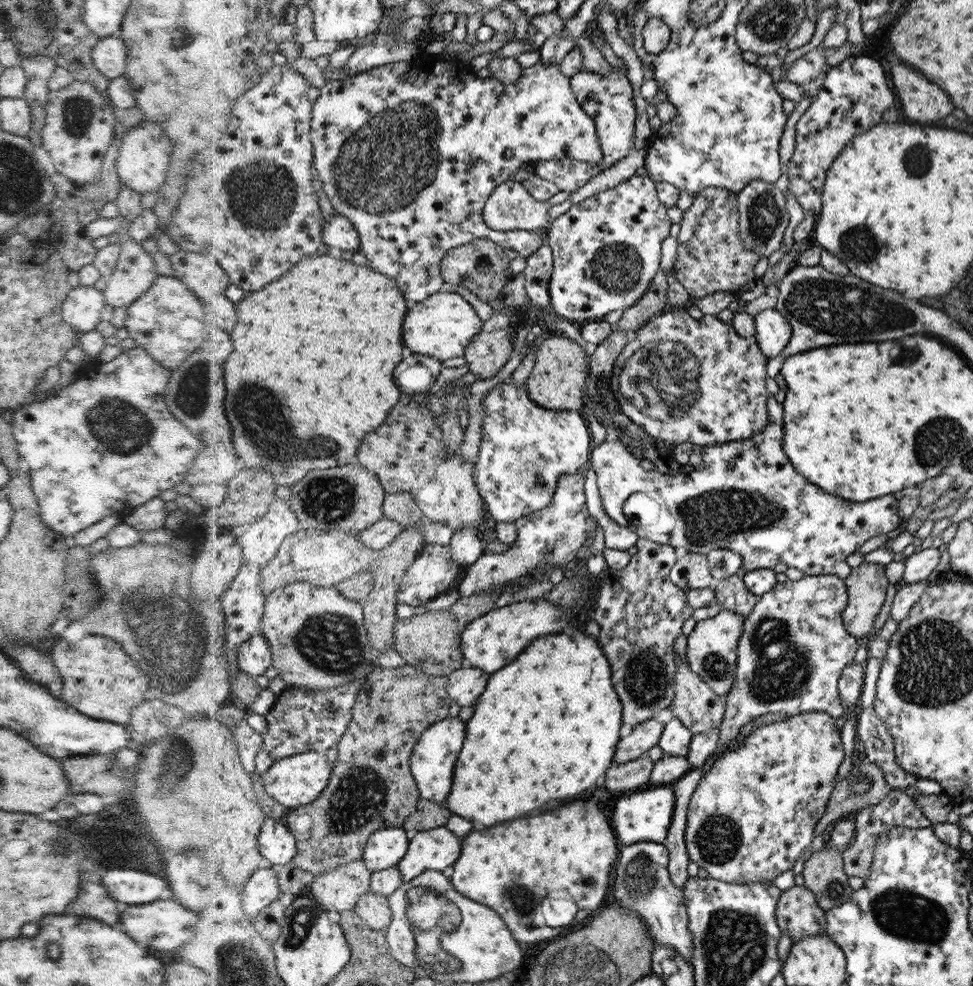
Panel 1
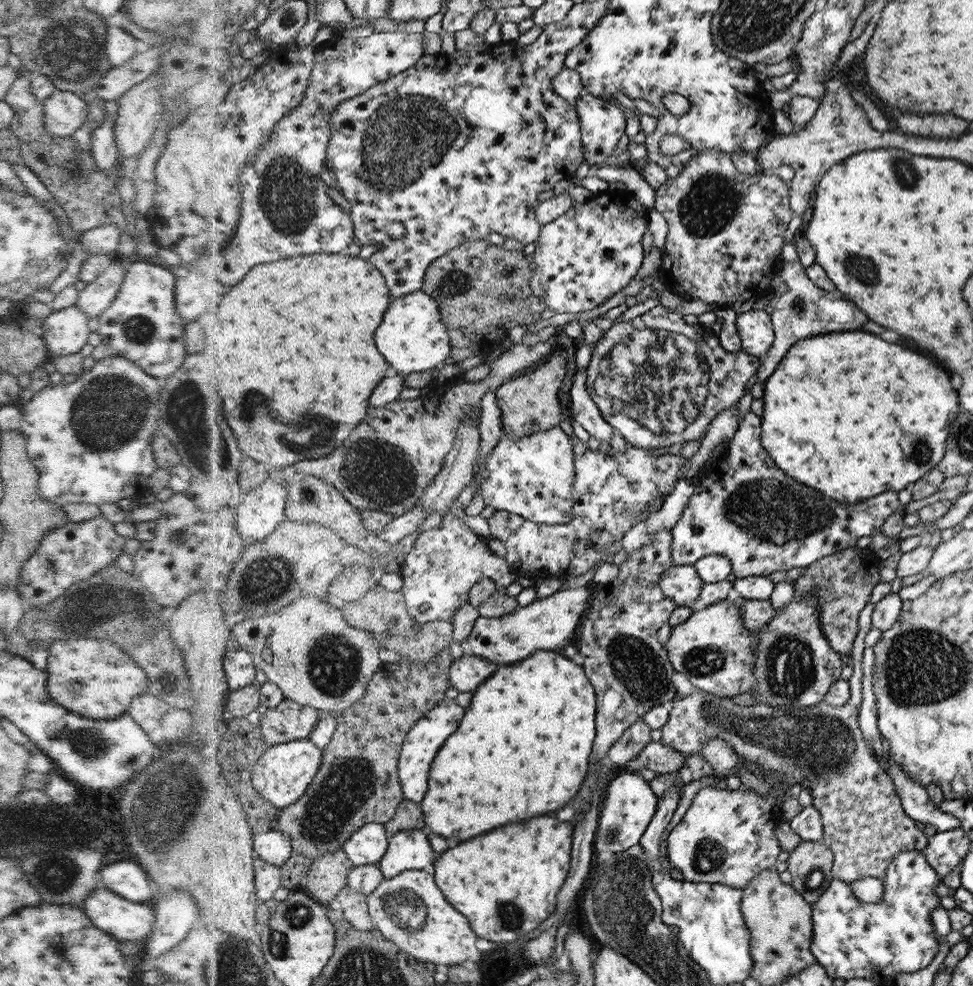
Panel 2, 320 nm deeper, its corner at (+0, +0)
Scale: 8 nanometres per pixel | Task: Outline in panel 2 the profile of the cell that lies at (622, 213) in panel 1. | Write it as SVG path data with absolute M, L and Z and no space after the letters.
M616 196L616 198L612 198L606 206L594 204L594 208L586 206L586 201L582 203L574 201L573 205L568 211L562 214L562 216L559 216L556 220L543 225L539 240L535 244L533 260L531 262L533 267L533 275L530 279L529 285L531 286L533 296L537 296L542 300L545 300L547 308L554 310L556 313L572 312L572 314L578 314L578 312L588 312L588 310L596 308L596 306L600 303L608 300L608 298L614 296L614 294L622 290L636 276L638 268L643 266L642 258L644 258L644 250L642 250L642 234L644 234L646 224L648 224L648 214L646 214L648 210L646 210L646 208L642 210L642 208L644 208L644 206L636 204L630 196Z

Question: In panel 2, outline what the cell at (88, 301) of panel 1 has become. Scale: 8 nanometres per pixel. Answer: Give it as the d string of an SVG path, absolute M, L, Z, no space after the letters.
M77 304L51 310L43 322L43 329L51 358L80 352L91 333L89 318Z

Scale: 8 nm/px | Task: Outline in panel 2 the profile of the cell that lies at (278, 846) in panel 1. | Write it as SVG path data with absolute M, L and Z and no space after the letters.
M273 827L268 831L256 832L255 848L257 855L266 862L284 867L294 856L292 838Z

